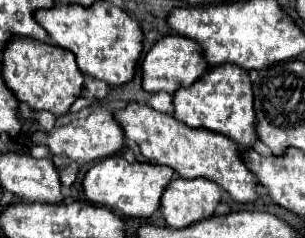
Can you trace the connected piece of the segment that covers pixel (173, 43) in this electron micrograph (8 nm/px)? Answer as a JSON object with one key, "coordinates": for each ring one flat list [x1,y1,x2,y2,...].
{"coordinates":[[163,35,159,41,153,43,153,47,147,51,143,59,141,85,149,93,157,93,157,91,173,93,179,87,187,87,195,83,205,73,207,67,209,63,203,59,201,49,199,45,195,45,195,41,181,37,181,35]]}

